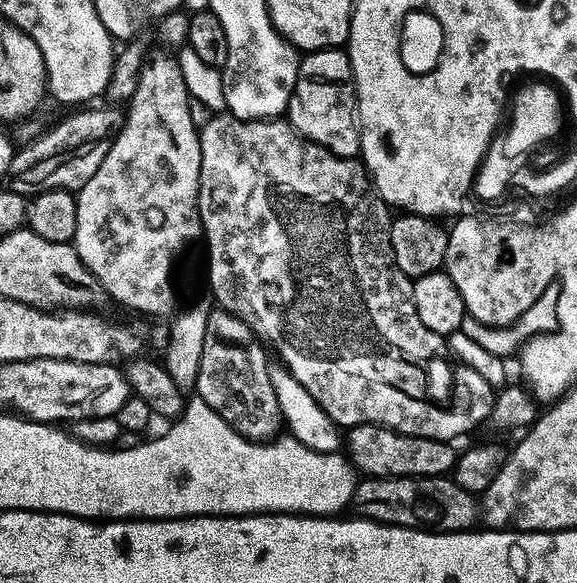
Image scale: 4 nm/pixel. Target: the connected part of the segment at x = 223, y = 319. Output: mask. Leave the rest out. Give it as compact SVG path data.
M215 309L207 316L207 332L201 353L201 365L197 373L194 394L220 415L238 435L252 441L271 441L284 426L277 395L270 384L269 359L264 344L257 341L245 321L231 312Z

